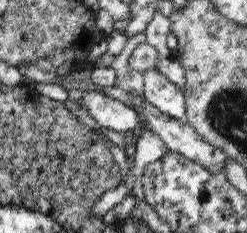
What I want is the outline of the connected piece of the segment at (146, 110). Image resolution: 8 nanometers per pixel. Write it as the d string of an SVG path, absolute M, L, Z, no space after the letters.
M149 102L142 105L139 118L140 122L144 120L147 127L161 137L169 151L182 154L215 174L227 170L228 156L221 149L206 143L188 123L168 118Z

